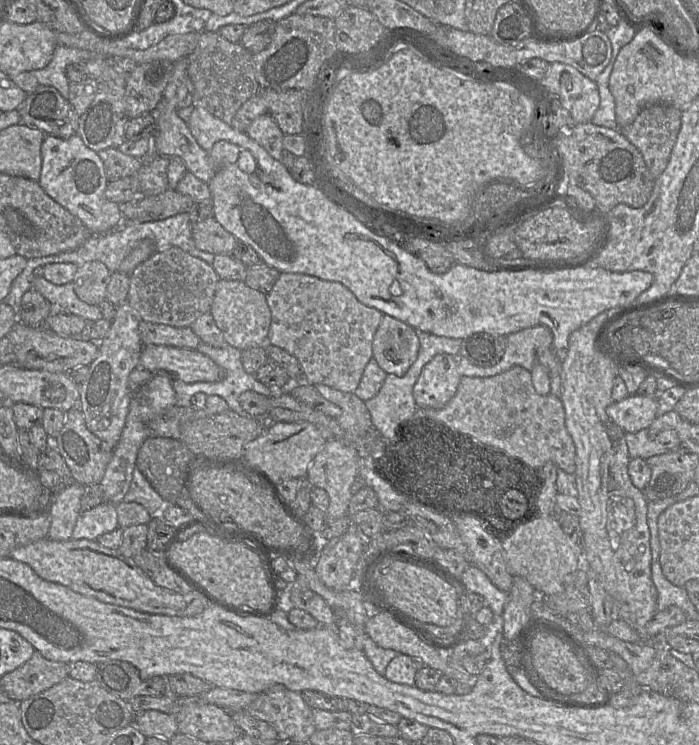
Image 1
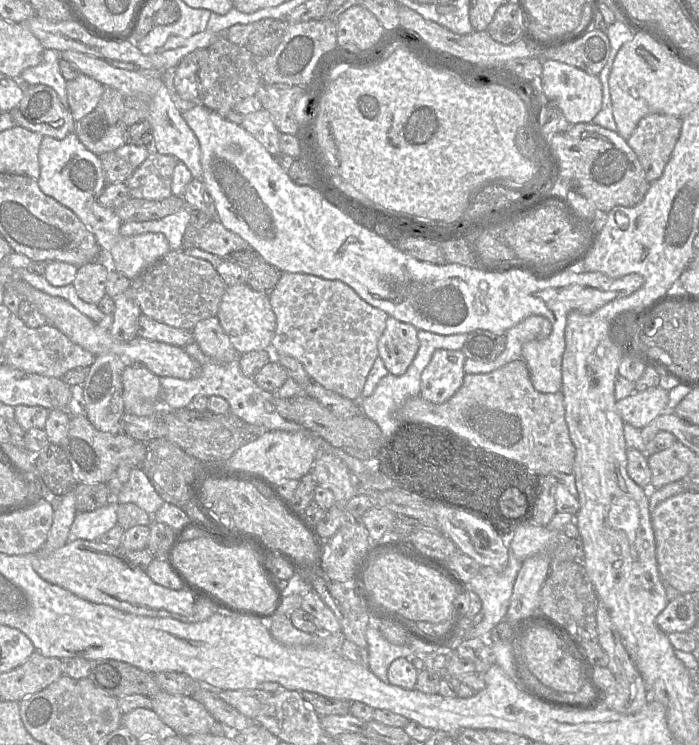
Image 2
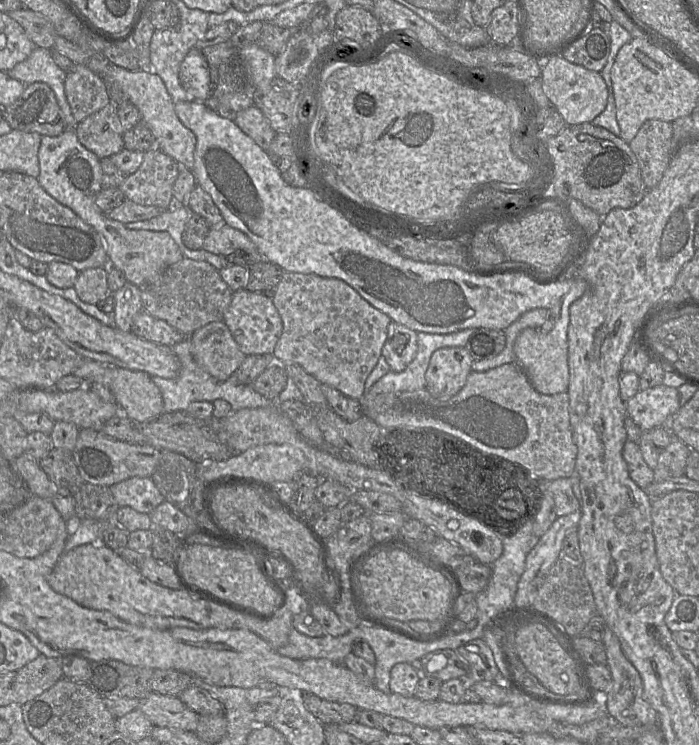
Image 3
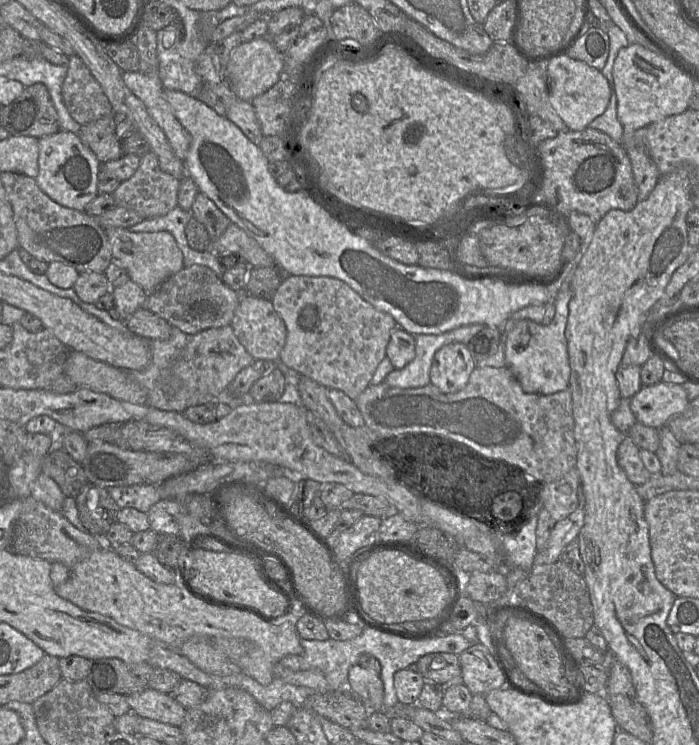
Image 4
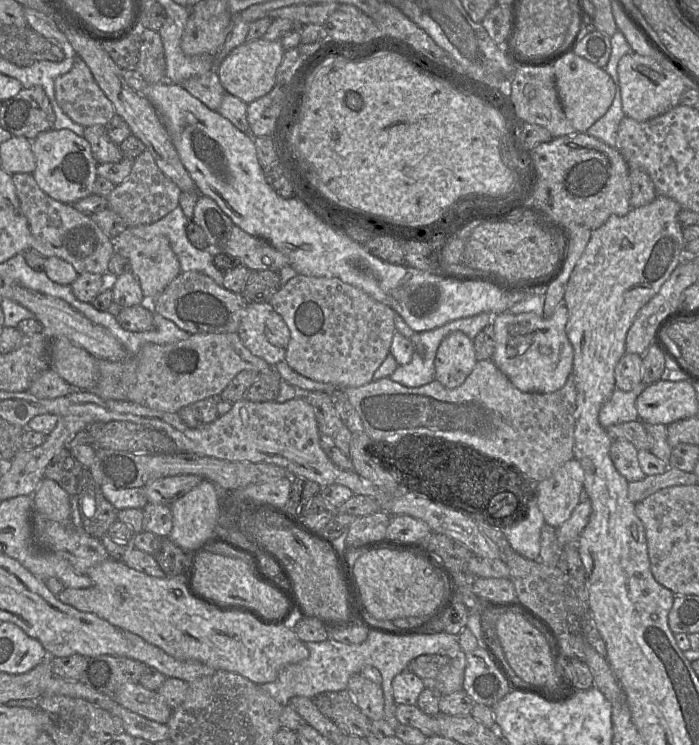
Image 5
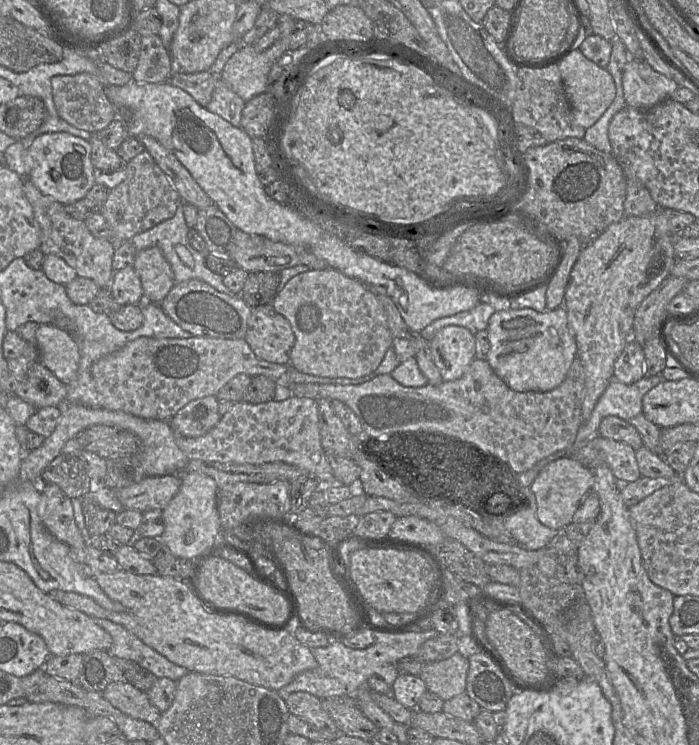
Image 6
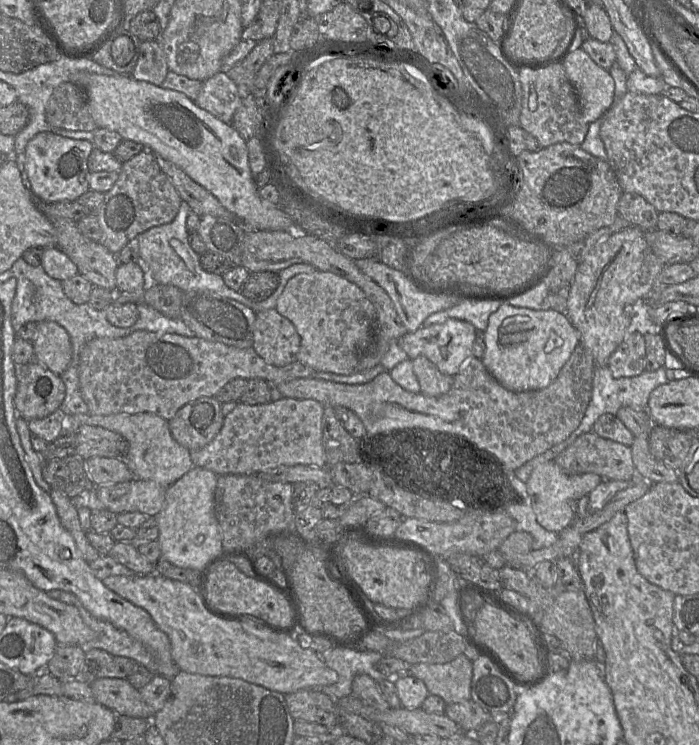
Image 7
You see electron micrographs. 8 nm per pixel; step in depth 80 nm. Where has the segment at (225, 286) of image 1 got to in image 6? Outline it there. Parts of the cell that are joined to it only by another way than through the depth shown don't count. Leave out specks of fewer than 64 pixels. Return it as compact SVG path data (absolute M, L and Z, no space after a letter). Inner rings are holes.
M271 303L252 307L244 339L258 358L289 364L295 334L289 321Z

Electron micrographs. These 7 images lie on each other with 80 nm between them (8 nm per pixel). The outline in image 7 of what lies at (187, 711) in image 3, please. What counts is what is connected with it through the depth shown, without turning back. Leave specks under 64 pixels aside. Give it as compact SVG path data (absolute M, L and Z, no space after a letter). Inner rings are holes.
M100 678L90 687L97 703L113 710L117 715L152 719L155 714L126 678Z

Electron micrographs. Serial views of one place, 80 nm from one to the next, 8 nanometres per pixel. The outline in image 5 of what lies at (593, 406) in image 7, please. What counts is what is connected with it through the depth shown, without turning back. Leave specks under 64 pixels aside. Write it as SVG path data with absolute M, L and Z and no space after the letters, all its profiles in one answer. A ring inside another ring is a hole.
M640 382L631 391L622 391L616 388L599 411L598 418L601 426L607 428L611 425L638 420L636 400L647 386L649 385Z

